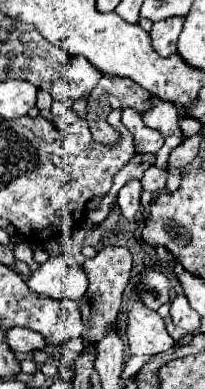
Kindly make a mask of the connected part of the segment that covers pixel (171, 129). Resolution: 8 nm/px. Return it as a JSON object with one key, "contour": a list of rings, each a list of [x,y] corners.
{"contour":[[[150,95],[150,107],[148,107],[148,111],[142,113],[142,119],[144,119],[144,123],[148,127],[158,129],[166,139],[164,147],[156,153],[156,163],[154,163],[156,167],[166,169],[168,167],[166,157],[168,157],[170,149],[174,149],[174,147],[178,147],[178,145],[182,145],[186,141],[186,137],[184,137],[184,133],[182,133],[182,129],[178,125],[178,121],[180,121],[178,107],[168,103],[168,101],[162,101],[156,95]]]}

